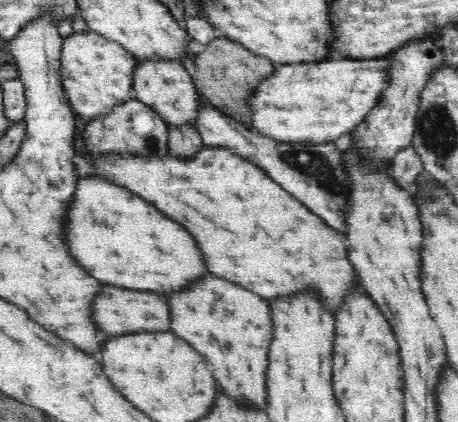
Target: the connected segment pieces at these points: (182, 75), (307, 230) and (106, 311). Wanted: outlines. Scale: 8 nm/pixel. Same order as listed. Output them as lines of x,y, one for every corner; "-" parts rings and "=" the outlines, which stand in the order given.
139,62
134,84
135,98
152,108
154,112
170,128
195,128
198,118
202,116
205,96
196,86
195,78
177,62
=
204,146
188,164
174,158
148,160
146,164
144,160
122,160
122,164
108,164
108,168
96,170
120,186
132,188
136,194
152,200
162,212
180,220
200,240
200,248
204,248
208,264
212,264
212,272
218,278
252,290
264,300
272,302
276,298
292,298
308,292
328,314
336,316
352,292
362,292
362,280
352,266
346,236
290,195
262,168
248,164
236,154
=
104,288
104,296
100,296
100,308
96,308
96,316
100,316
100,324
104,324
108,332
118,336
140,332
170,332
172,326
172,308
168,298
148,296
144,292
124,292
118,288

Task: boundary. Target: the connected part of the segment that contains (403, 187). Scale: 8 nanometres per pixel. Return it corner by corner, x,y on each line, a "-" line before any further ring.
408,146
406,150
396,154
392,182
398,191
408,191
413,195
416,192
414,184
417,177
425,171
422,157
413,146

